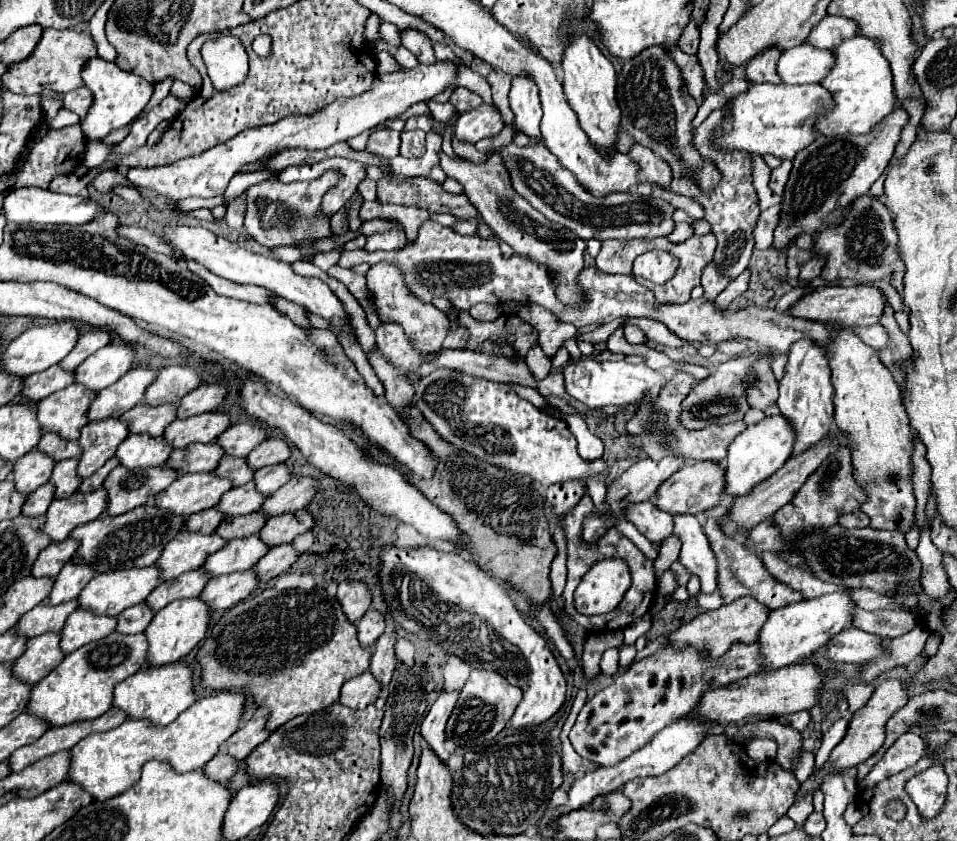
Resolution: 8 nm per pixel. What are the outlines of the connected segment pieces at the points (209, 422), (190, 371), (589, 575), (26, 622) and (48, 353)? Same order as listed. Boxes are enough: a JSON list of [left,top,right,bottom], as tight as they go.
[[165,412,231,448],[145,366,203,404],[575,558,631,616],[17,600,79,636],[1,320,81,376]]

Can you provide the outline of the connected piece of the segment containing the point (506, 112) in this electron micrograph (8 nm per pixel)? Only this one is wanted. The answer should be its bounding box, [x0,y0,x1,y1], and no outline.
[487,70,513,124]

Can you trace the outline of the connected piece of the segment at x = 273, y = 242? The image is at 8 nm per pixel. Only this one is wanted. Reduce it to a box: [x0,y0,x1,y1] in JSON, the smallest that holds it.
[245,170,341,248]

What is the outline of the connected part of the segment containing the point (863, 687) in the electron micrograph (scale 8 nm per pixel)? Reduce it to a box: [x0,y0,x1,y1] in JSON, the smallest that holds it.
[843,682,873,712]

